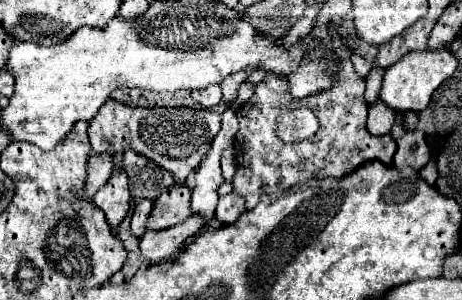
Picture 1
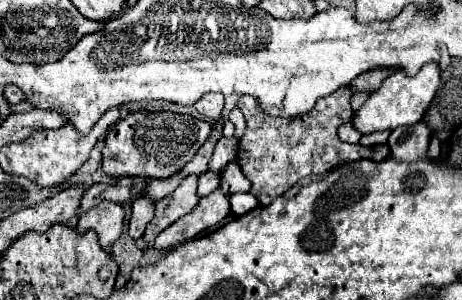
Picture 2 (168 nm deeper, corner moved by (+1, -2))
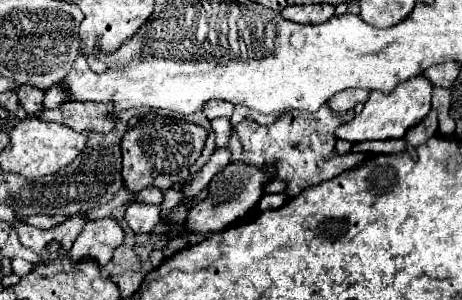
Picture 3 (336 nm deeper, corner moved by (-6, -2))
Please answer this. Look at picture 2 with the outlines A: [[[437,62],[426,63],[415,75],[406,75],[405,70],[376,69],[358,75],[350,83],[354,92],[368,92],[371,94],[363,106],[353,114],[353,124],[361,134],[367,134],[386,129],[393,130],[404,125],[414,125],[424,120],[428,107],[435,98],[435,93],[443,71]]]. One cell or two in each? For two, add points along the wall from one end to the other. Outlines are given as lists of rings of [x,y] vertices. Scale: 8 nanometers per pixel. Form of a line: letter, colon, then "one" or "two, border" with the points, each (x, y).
A: two, border (393, 69), (378, 87), (370, 93)

